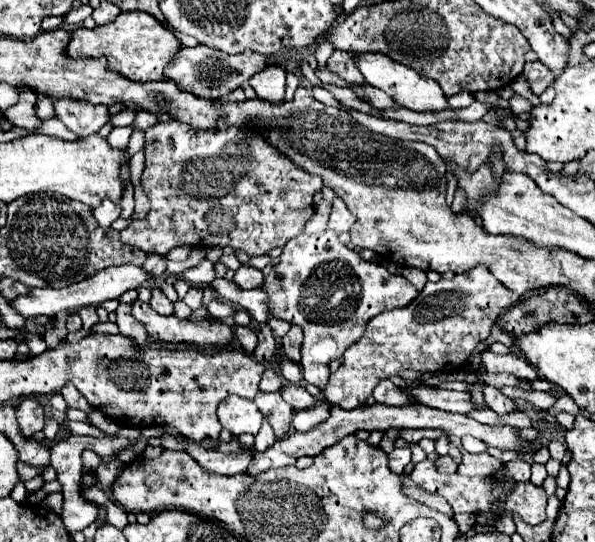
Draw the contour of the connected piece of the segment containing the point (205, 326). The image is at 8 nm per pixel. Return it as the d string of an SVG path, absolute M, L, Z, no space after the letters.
M134 301L132 317L144 325L150 341L166 341L168 343L188 343L200 347L228 347L234 341L234 329L218 319L178 319L176 315L162 317L148 303Z

